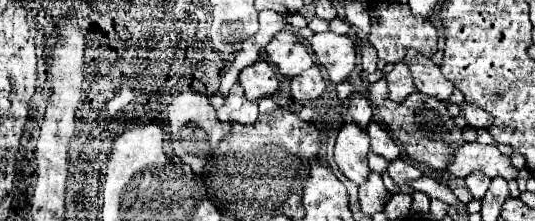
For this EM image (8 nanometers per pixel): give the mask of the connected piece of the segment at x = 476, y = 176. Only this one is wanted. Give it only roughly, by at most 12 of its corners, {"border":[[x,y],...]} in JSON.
{"border":[[483,173],[465,177],[465,185],[475,199],[485,195],[491,179]]}

